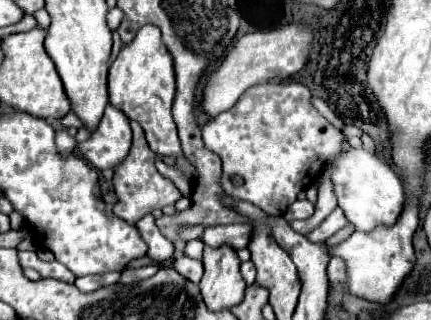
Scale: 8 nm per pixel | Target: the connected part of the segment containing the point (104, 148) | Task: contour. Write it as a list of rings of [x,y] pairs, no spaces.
[[[109,104],[105,108],[105,114],[101,118],[99,128],[91,134],[89,140],[85,140],[85,142],[81,142],[77,146],[77,154],[87,164],[91,164],[93,168],[105,170],[105,168],[111,168],[111,166],[119,166],[125,160],[125,156],[129,154],[129,148],[131,148],[131,126],[129,126],[129,118],[123,112],[119,112],[115,106]]]

